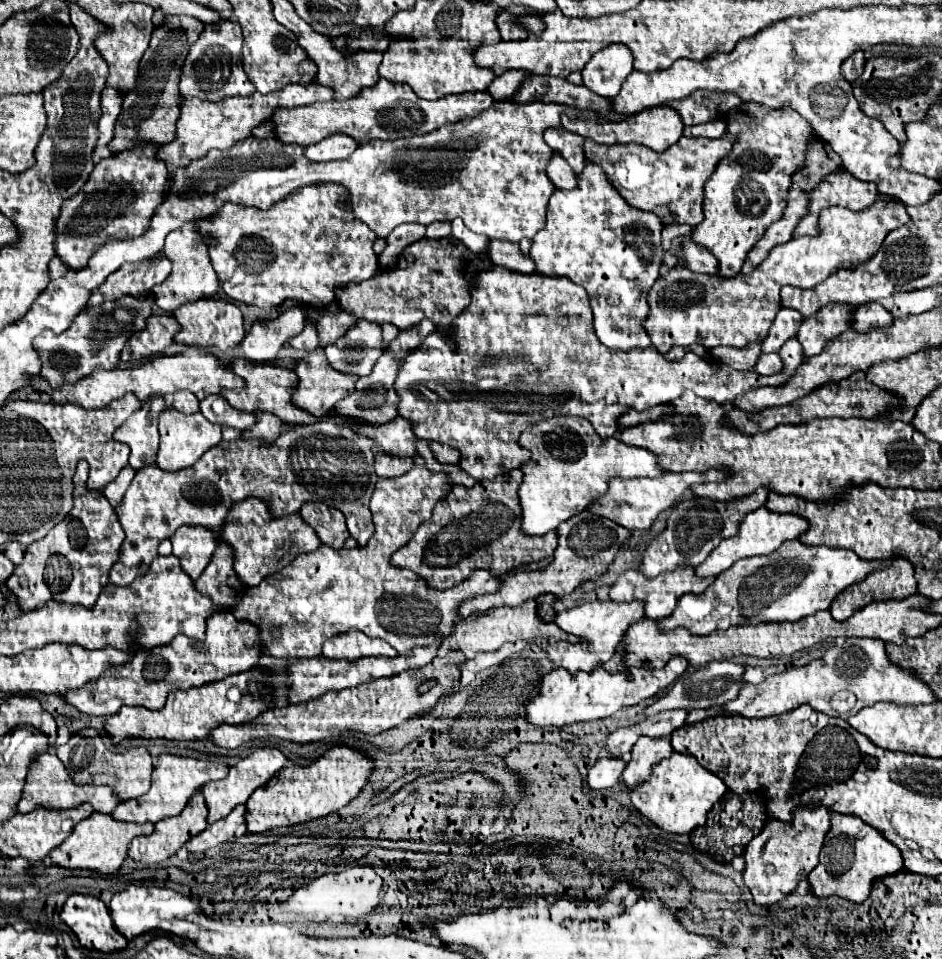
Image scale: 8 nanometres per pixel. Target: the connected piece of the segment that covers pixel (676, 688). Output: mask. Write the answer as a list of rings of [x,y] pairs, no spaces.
[[[711,662],[703,668],[685,672],[685,676],[681,676],[671,690],[661,696],[659,700],[655,700],[653,704],[647,706],[645,714],[657,714],[663,710],[695,710],[695,708],[711,708],[711,706],[723,706],[729,700],[737,698],[739,690],[741,690],[741,676],[743,676],[743,666],[741,664],[733,664],[733,662]]]

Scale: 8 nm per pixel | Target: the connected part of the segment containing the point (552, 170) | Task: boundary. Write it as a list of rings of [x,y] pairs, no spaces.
[[[553,152],[553,158],[549,160],[545,172],[557,188],[569,190],[569,188],[577,186],[577,174],[573,172],[573,168],[567,164],[567,160],[559,152]]]

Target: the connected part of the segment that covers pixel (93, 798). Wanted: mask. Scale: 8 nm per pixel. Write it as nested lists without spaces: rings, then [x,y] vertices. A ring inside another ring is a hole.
[[[45,752],[37,758],[37,762],[31,764],[25,786],[23,786],[23,796],[17,804],[17,812],[19,814],[27,814],[33,812],[35,808],[47,808],[47,810],[67,810],[79,804],[91,804],[95,808],[95,812],[101,814],[111,814],[111,810],[119,804],[119,800],[115,798],[113,790],[109,786],[75,786],[65,770],[65,766],[59,762],[59,758],[53,752]]]

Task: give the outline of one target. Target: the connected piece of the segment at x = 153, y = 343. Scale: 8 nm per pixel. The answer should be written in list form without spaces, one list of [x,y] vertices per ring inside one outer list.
[[[161,314],[161,316],[149,316],[145,330],[139,334],[133,334],[127,342],[127,346],[121,352],[121,360],[135,360],[135,358],[149,358],[155,356],[157,352],[165,350],[171,342],[173,336],[179,332],[179,322],[171,314]]]

